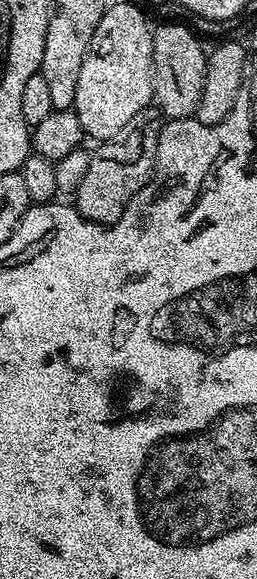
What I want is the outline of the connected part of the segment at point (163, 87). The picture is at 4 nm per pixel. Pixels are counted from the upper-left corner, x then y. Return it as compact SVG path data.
M164 23L152 33L152 98L161 116L165 120L191 119L202 101L202 85L206 85L206 65L208 57L206 47L196 40L196 35L180 23Z

